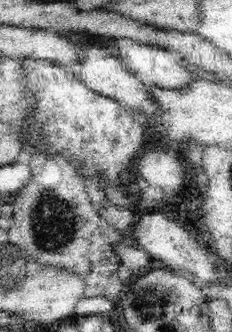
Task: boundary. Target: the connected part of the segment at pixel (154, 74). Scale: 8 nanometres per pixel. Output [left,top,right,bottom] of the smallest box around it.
[119,40,197,90]

